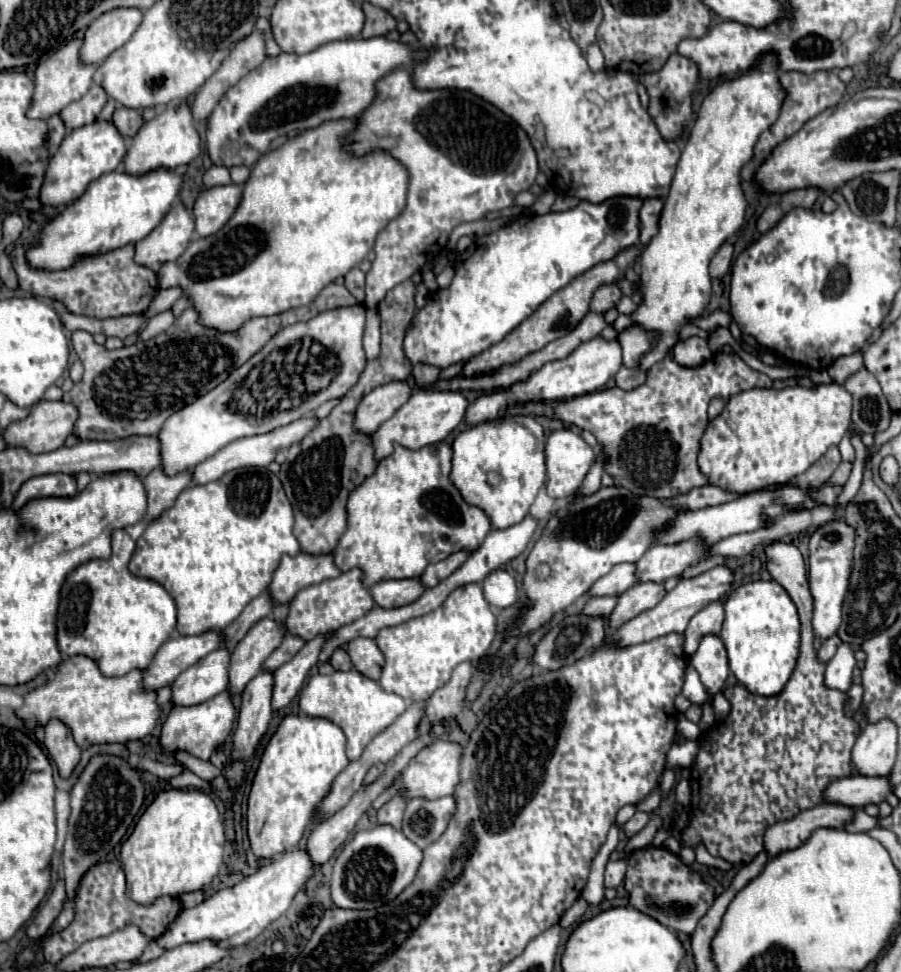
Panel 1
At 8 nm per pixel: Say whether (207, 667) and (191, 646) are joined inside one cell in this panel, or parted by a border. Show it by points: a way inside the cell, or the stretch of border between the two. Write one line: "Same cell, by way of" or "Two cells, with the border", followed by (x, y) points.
Two cells, with the border (171, 685), (184, 670), (196, 664), (206, 654), (210, 654), (210, 652), (222, 647)

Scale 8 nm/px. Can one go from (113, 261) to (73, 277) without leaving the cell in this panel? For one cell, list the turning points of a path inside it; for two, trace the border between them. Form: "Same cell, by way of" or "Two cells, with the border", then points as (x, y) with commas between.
Same cell, by way of (113, 266), (97, 268)

